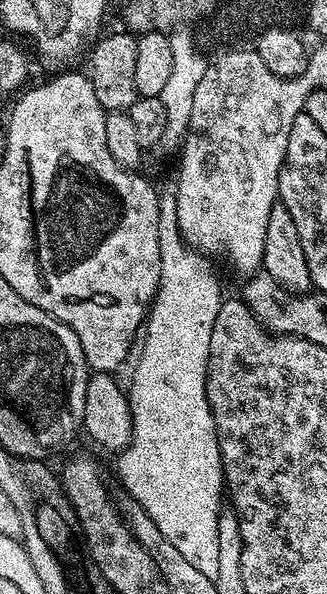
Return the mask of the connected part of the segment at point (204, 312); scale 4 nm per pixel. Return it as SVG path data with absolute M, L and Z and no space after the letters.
M162 192L160 194L161 206L159 207L159 287L157 288L157 296L153 298L147 320L143 326L143 340L140 342L141 354L137 357L137 366L133 369L133 382L127 385L127 394L130 405L130 414L133 417L133 433L130 441L124 449L120 450L117 461L117 473L121 476L121 481L125 484L125 489L129 492L128 496L132 500L137 501L143 507L143 511L155 523L155 527L159 527L159 531L163 531L163 535L175 547L179 549L195 567L199 567L199 571L203 571L203 575L213 577L219 571L219 535L217 534L217 520L219 519L219 511L223 507L223 474L221 472L221 452L219 451L219 443L217 442L217 428L215 427L215 419L211 415L211 407L207 399L207 375L209 374L209 352L211 351L211 331L215 331L215 315L219 315L219 307L223 300L221 289L217 286L217 281L213 278L211 270L205 266L206 258L198 253L193 246L185 241L185 237L181 233L181 228L177 222L177 195L176 192Z

